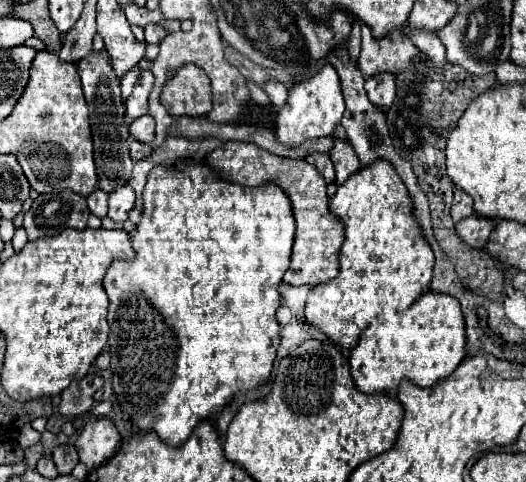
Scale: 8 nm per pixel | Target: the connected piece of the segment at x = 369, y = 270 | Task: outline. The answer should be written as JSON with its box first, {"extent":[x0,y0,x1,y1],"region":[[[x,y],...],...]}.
{"extent":[306,158,434,350],"region":[[[382,158],[362,166],[342,186],[338,186],[330,200],[330,212],[336,214],[346,228],[346,240],[340,250],[340,276],[312,288],[306,304],[306,320],[326,332],[340,350],[350,350],[372,318],[395,317],[428,290],[434,268],[434,252],[414,216],[414,202],[408,188],[396,174],[394,166]]]}

